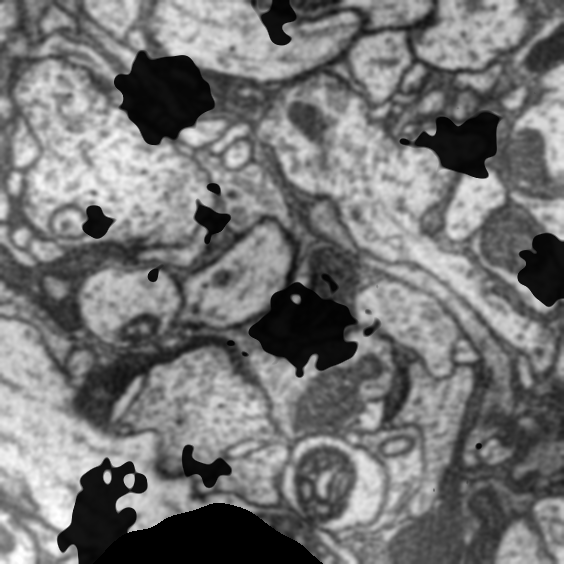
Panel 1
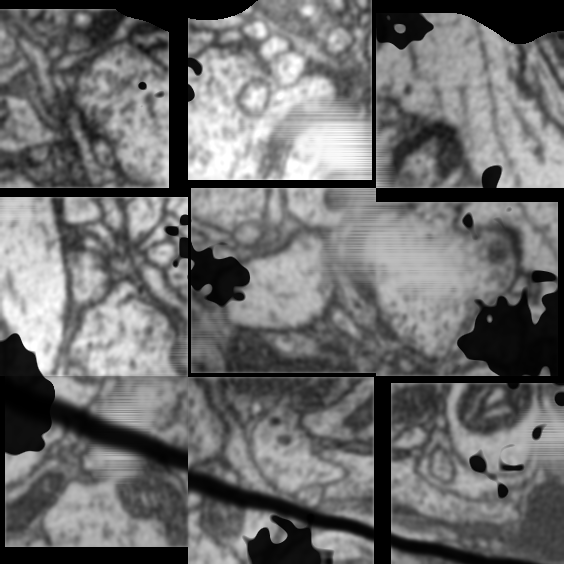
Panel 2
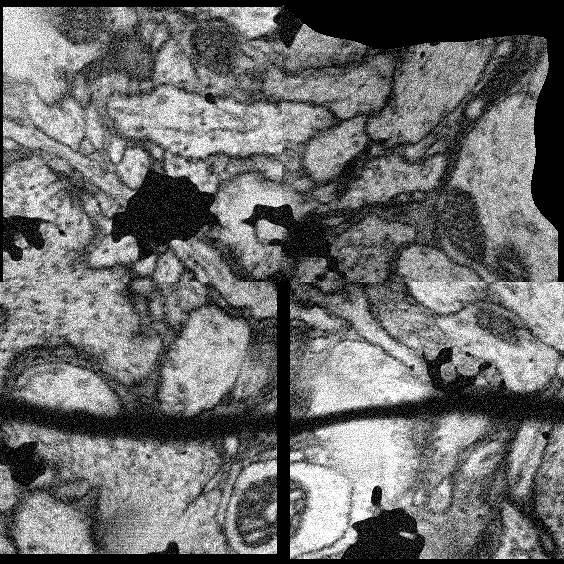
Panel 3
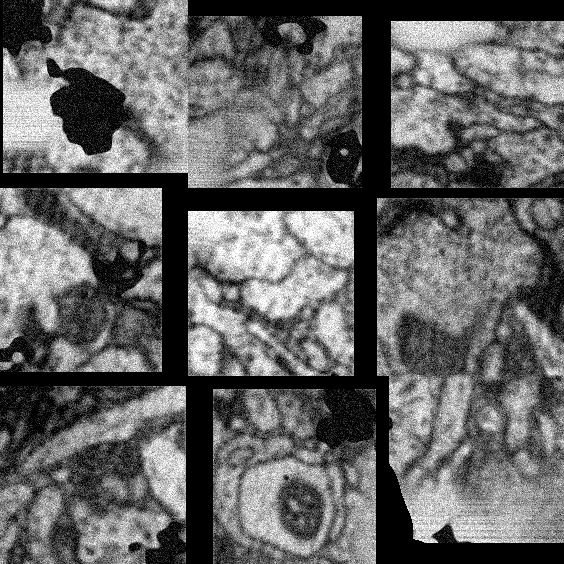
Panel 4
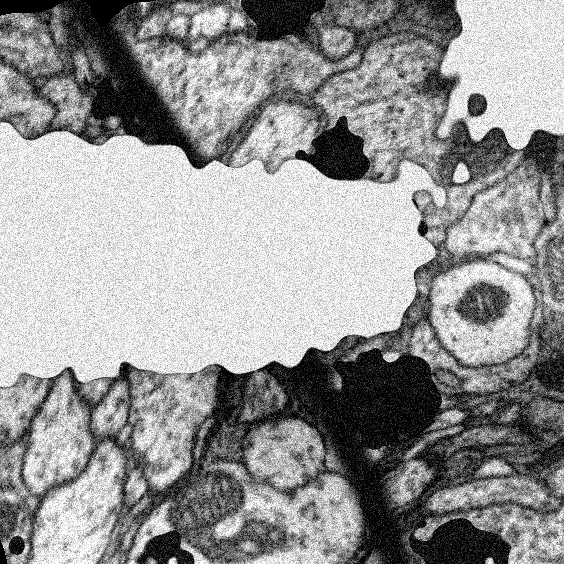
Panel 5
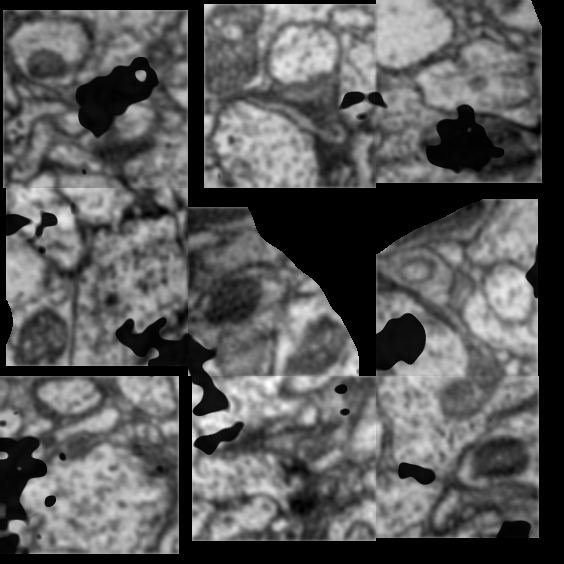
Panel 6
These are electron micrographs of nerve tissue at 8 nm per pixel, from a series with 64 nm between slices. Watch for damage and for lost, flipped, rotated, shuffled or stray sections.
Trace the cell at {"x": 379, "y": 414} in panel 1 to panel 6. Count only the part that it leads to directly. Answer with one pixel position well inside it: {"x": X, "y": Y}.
{"x": 102, "y": 419}

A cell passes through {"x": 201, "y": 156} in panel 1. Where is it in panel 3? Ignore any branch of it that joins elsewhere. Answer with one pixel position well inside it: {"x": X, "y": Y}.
{"x": 180, "y": 294}

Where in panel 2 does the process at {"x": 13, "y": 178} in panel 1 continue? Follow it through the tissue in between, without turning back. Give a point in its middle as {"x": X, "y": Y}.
{"x": 230, "y": 37}

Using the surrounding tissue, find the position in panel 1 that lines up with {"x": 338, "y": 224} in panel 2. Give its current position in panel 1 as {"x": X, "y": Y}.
{"x": 175, "y": 329}

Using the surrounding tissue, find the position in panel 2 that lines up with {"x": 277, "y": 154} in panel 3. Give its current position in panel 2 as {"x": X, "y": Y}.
{"x": 55, "y": 370}

